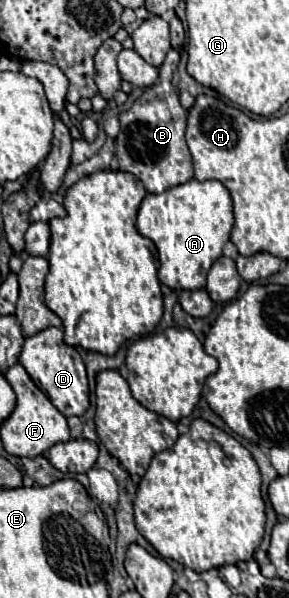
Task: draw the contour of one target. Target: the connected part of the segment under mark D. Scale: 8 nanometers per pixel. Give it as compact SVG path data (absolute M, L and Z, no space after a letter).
M45 328L35 336L25 338L19 362L25 366L31 380L49 396L53 406L65 416L81 416L89 408L89 386L85 364L75 348L65 344L61 328Z

